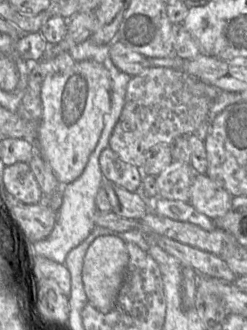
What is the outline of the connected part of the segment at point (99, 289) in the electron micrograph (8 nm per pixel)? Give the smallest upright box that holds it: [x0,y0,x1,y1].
[82,235,128,313]

